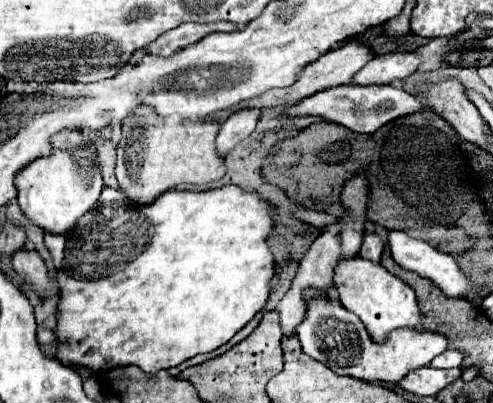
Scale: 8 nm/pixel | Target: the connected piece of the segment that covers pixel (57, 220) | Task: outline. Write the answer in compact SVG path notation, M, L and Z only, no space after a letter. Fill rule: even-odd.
M63 129L51 139L51 155L39 157L27 163L15 175L15 187L19 191L19 207L41 229L51 233L67 233L75 221L91 211L101 195L101 165L97 161L97 149L87 143L79 131Z

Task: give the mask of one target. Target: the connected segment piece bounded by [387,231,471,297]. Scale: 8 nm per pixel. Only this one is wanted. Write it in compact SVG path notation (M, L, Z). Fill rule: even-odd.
M389 231L387 241L395 263L435 281L439 289L447 293L447 297L463 297L467 289L471 289L471 281L459 273L459 265L451 259L451 255L443 255L431 245L415 241L413 237L399 231Z

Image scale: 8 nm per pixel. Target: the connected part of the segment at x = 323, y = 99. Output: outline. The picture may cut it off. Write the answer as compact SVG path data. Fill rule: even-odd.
M339 85L339 87L331 87L327 91L319 91L311 97L305 97L301 103L289 107L285 113L287 115L317 115L317 117L339 123L351 131L357 131L357 133L373 133L397 117L421 113L423 109L425 109L425 105L419 103L411 93L403 91L401 87L393 87L393 85L369 85L369 87Z

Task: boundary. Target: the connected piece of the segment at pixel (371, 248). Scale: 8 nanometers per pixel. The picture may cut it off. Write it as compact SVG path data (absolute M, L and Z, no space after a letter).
M369 233L369 235L365 235L365 239L363 239L363 245L361 245L359 255L361 255L361 257L367 257L367 259L371 259L371 261L375 261L375 263L379 263L381 251L383 251L383 243L385 243L383 237L379 237L377 233Z

